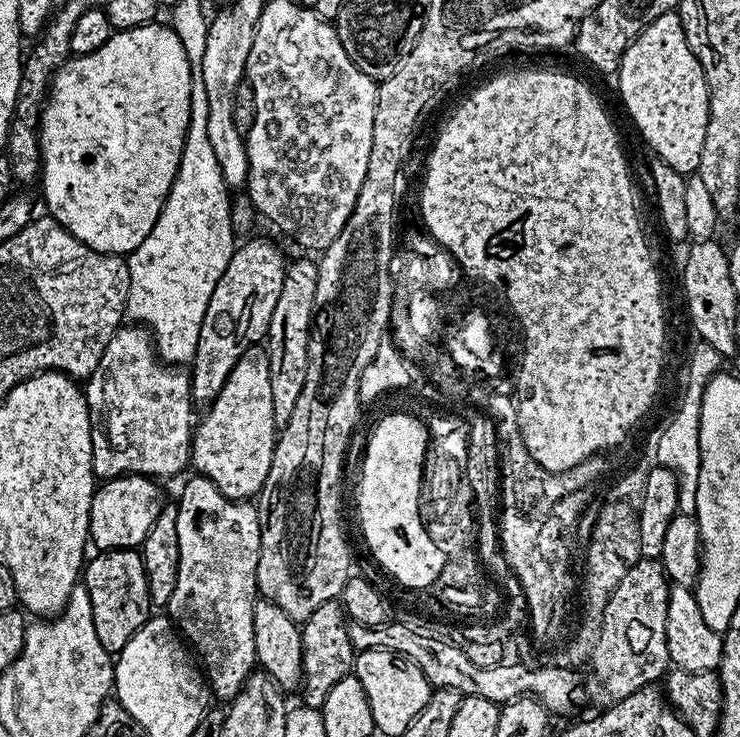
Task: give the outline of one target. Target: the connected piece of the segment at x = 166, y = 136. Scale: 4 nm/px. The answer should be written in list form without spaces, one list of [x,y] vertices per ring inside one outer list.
[[[160,22],[151,24],[143,24],[137,28],[131,28],[125,32],[113,31],[112,37],[106,42],[106,46],[102,46],[98,50],[94,50],[94,54],[86,54],[85,56],[72,56],[68,63],[61,66],[60,71],[52,77],[50,81],[50,91],[48,99],[44,106],[44,113],[40,115],[40,158],[42,161],[42,180],[44,176],[44,200],[48,203],[46,208],[47,215],[53,220],[59,222],[64,229],[70,234],[74,234],[74,238],[78,238],[84,244],[88,244],[96,252],[110,252],[113,254],[127,254],[135,250],[136,247],[146,238],[146,234],[150,234],[150,230],[154,226],[154,222],[158,218],[158,214],[162,210],[162,206],[166,202],[168,192],[172,188],[172,183],[176,181],[176,171],[180,165],[180,155],[184,149],[184,139],[188,133],[188,119],[190,118],[190,90],[192,89],[192,67],[188,64],[186,58],[186,50],[182,50],[182,42],[178,38],[178,34],[171,26],[160,25]]]

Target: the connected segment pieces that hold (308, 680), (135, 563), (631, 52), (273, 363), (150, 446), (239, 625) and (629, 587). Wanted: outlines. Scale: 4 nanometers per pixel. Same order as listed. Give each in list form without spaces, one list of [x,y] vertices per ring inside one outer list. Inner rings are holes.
[[[339,599],[330,602],[322,602],[310,618],[302,622],[300,637],[302,638],[302,670],[304,671],[304,683],[302,700],[305,708],[321,709],[326,702],[326,694],[334,690],[334,685],[342,682],[342,678],[353,675],[356,666],[356,647],[350,642],[348,625],[350,621],[344,615],[344,605]]]
[[[131,548],[101,551],[82,569],[82,587],[90,594],[90,610],[94,614],[94,630],[106,651],[118,654],[134,638],[134,634],[150,618],[154,605],[150,598],[144,557]]]
[[[679,11],[664,12],[638,34],[638,38],[624,51],[620,59],[620,100],[636,123],[640,136],[656,151],[655,155],[674,170],[692,174],[700,167],[702,142],[706,142],[708,122],[708,87],[702,66],[686,42]]]
[[[296,260],[284,269],[282,294],[278,294],[278,302],[274,306],[274,314],[270,314],[270,326],[266,337],[266,347],[270,358],[270,398],[274,398],[274,418],[277,425],[290,422],[294,414],[294,406],[298,406],[298,394],[302,394],[302,386],[306,386],[306,370],[308,369],[308,338],[312,330],[312,316],[316,312],[314,306],[314,290],[318,290],[317,261]]]
[[[121,326],[108,340],[102,362],[86,380],[92,423],[92,475],[101,481],[115,476],[176,476],[190,464],[194,416],[187,371],[162,363],[143,326]]]
[[[192,474],[185,482],[180,500],[177,499],[175,505],[178,510],[178,582],[174,586],[174,594],[170,594],[166,612],[183,639],[197,653],[200,651],[204,655],[202,668],[211,695],[223,702],[231,702],[244,689],[258,664],[254,650],[254,606],[258,599],[256,575],[262,546],[260,513],[255,503],[232,500],[202,474]]]
[[[641,558],[636,561],[635,564],[629,567],[628,572],[620,582],[612,594],[606,600],[603,605],[602,611],[603,616],[601,618],[600,626],[600,637],[598,642],[593,648],[592,656],[590,659],[590,668],[596,671],[596,676],[600,680],[604,680],[604,688],[606,691],[612,695],[611,699],[613,701],[625,700],[630,694],[634,694],[638,690],[655,685],[657,683],[656,679],[663,677],[665,673],[669,671],[670,661],[668,658],[668,647],[666,646],[666,614],[668,613],[668,594],[670,591],[670,581],[664,571],[664,565],[660,563],[659,559],[656,558]]]

